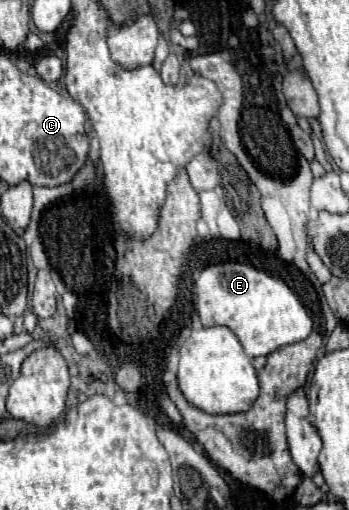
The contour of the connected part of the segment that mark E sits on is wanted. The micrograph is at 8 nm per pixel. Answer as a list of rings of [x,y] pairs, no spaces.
[[[225,262],[207,266],[195,280],[195,290],[201,324],[205,328],[227,326],[239,338],[249,358],[267,356],[281,346],[305,340],[313,330],[313,320],[293,290],[283,280],[249,263]]]

